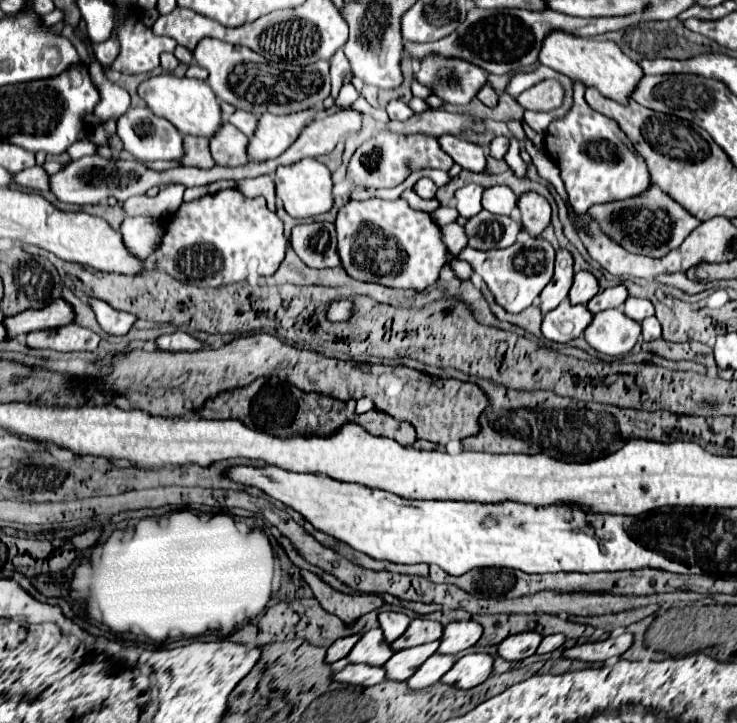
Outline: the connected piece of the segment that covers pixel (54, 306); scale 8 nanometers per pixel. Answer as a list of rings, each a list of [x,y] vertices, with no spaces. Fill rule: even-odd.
[[[58,299],[46,305],[44,309],[28,309],[14,317],[6,317],[4,327],[8,329],[8,339],[16,339],[18,335],[28,335],[40,329],[56,329],[74,321],[72,307]]]

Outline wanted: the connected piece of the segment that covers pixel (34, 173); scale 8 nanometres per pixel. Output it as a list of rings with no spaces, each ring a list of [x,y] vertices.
[[[34,165],[32,169],[22,169],[20,173],[12,175],[12,183],[36,191],[48,191],[48,173],[40,165]]]

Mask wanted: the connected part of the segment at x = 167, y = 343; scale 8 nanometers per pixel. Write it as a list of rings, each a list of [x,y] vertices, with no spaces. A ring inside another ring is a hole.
[[[174,331],[170,335],[160,335],[156,339],[156,349],[160,351],[196,351],[200,349],[200,341],[196,341],[192,335],[184,331]]]

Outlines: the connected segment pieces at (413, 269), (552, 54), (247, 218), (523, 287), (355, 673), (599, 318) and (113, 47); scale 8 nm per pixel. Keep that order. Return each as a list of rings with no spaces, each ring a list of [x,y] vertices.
[[[406,199],[350,201],[336,217],[338,255],[344,271],[356,281],[370,281],[396,289],[424,293],[432,287],[448,263],[448,247],[430,213],[412,209]]]
[[[552,31],[542,41],[542,49],[538,61],[562,75],[568,75],[574,81],[582,81],[586,87],[596,87],[604,97],[614,101],[628,101],[636,83],[642,79],[642,69],[630,57],[626,57],[614,41],[596,41],[596,39],[580,39],[572,33]]]
[[[224,189],[216,195],[204,195],[196,201],[180,205],[166,223],[166,233],[156,251],[156,267],[164,269],[174,279],[196,287],[220,287],[246,281],[250,275],[274,275],[286,255],[286,245],[288,241],[284,237],[282,221],[266,207],[264,197],[248,199],[238,189]]]
[[[538,237],[538,239],[528,239],[526,243],[514,243],[512,247],[492,249],[492,251],[478,251],[466,247],[460,259],[468,261],[474,267],[474,271],[486,281],[488,289],[492,291],[496,303],[502,309],[506,309],[508,313],[520,313],[534,303],[534,299],[554,277],[556,251],[546,239]]]
[[[348,665],[344,671],[334,673],[334,681],[372,687],[386,679],[384,667],[372,667],[372,665]]]
[[[608,309],[594,315],[592,323],[584,331],[584,337],[598,353],[616,357],[632,351],[640,331],[640,323],[628,319],[620,309]]]
[[[112,33],[112,37],[110,37],[108,41],[102,41],[102,43],[90,41],[90,45],[92,45],[94,57],[96,57],[104,67],[112,65],[112,61],[118,57],[118,51],[120,51],[120,45],[118,45],[118,41],[116,41],[116,33]]]

